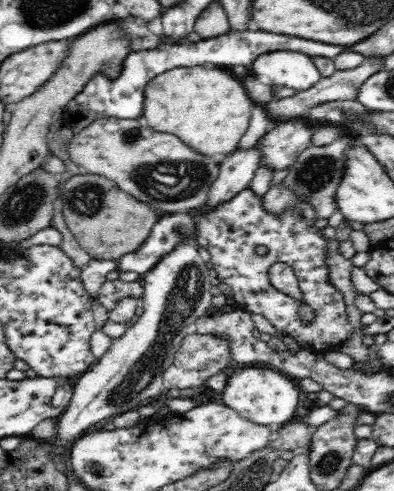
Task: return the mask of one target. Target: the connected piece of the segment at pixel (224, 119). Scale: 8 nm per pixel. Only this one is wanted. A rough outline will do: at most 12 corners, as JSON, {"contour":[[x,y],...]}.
{"contour":[[228,68],[153,77],[140,117],[193,151],[235,150],[254,108]]}

